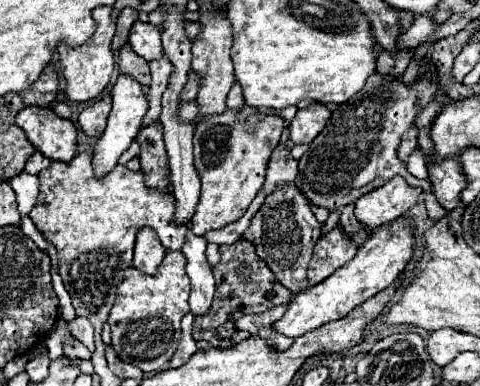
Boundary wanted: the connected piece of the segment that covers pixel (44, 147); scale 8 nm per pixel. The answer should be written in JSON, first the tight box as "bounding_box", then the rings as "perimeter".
{"bounding_box":[16,106,78,162],"perimeter":[[[30,106],[16,116],[16,124],[24,130],[30,144],[50,160],[70,162],[78,152],[76,126],[58,118],[50,108]]]}

